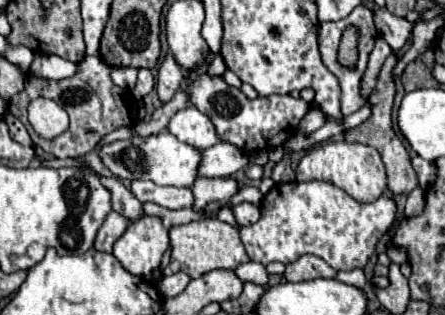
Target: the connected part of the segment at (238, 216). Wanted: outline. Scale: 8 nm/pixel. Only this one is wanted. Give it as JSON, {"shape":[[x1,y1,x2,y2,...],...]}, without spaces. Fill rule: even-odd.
{"shape":[[241,202,239,206,233,206,231,212,239,226,251,226,259,220,259,206,249,204,249,202]]}

